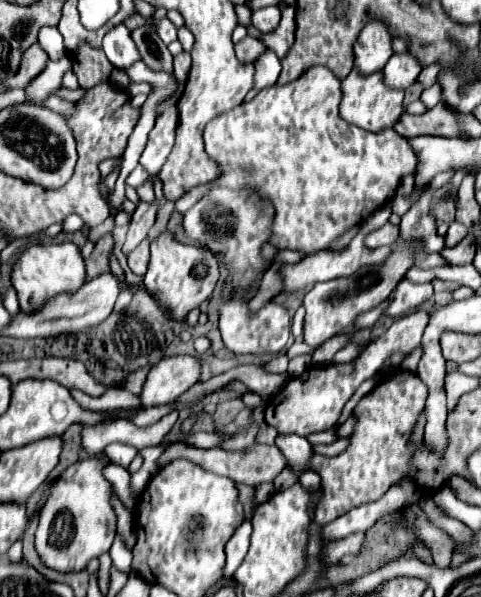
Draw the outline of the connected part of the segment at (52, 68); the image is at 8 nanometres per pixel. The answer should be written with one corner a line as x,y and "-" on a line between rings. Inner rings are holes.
63,57
63,59
59,59
59,61
49,61
47,67
45,67
45,71
43,71
37,79
33,79
33,83
29,83
29,87
25,89
27,95
29,95
31,99
37,99
37,101
49,97
55,89
61,87
63,75
65,75
69,69
71,69
71,61
69,61
67,57

